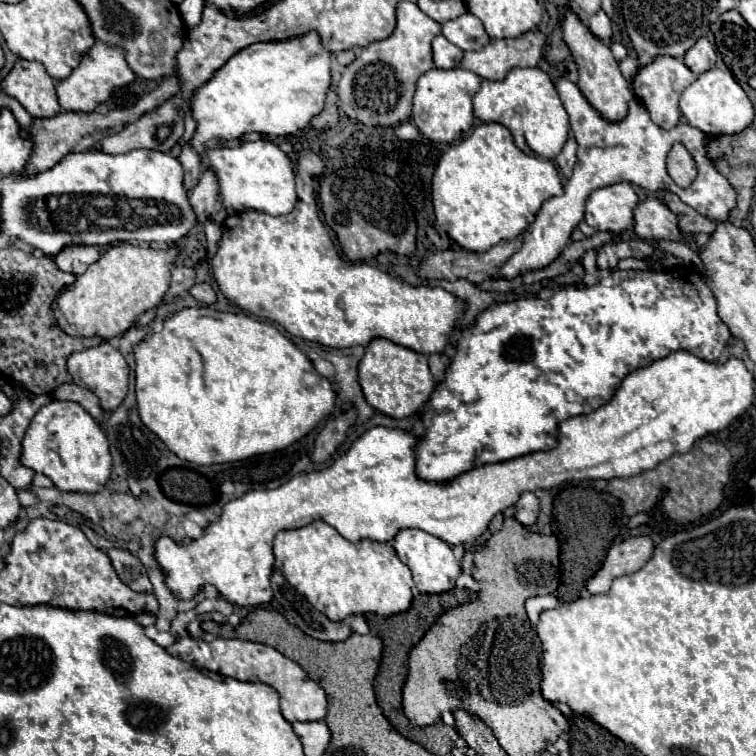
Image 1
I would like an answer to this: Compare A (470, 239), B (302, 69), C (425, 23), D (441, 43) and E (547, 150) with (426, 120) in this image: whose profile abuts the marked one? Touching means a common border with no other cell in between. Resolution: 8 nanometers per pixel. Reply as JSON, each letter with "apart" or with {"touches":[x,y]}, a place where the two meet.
{"A":{"touches":[463,137]},"B":"apart","C":{"touches":[415,90]},"D":{"touches":[446,68]},"E":{"touches":[472,98]}}

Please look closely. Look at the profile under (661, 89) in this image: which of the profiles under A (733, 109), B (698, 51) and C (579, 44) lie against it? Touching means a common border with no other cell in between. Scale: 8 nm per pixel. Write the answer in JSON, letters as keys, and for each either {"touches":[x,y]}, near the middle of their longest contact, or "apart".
{"A":{"touches":[681,93]},"B":{"touches":[688,67]},"C":{"touches":[631,90]}}

